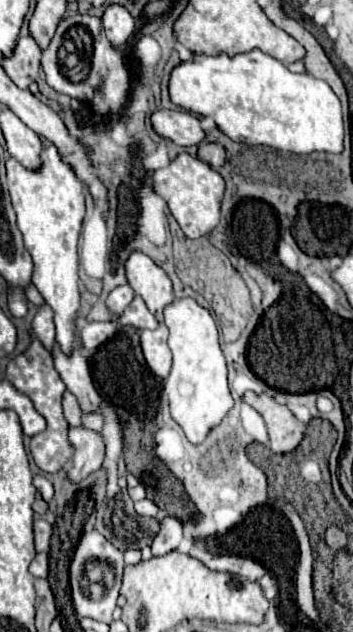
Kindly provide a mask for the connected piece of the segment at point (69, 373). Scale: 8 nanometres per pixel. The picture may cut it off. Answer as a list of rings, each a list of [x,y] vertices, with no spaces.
[[[54,344],[52,348],[52,358],[54,358],[54,366],[60,374],[60,378],[64,380],[66,388],[78,398],[84,418],[82,424],[90,430],[102,430],[102,416],[94,414],[94,410],[100,404],[100,394],[92,382],[92,374],[90,374],[90,364],[88,358],[82,354],[82,346],[78,344],[70,354],[64,354],[60,350],[58,344]]]

